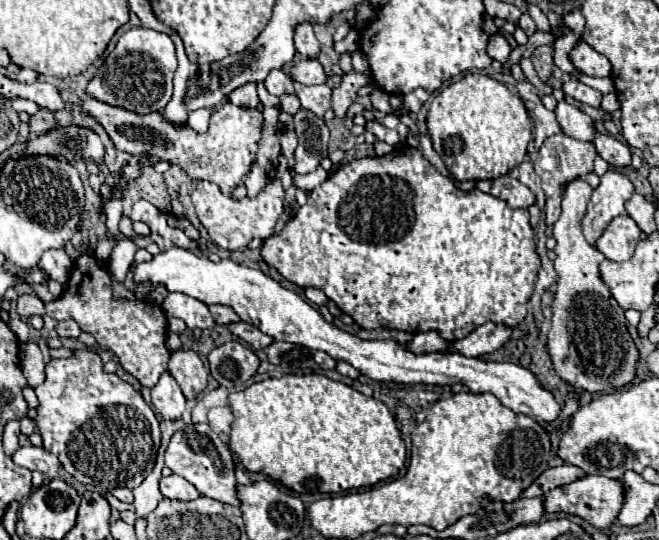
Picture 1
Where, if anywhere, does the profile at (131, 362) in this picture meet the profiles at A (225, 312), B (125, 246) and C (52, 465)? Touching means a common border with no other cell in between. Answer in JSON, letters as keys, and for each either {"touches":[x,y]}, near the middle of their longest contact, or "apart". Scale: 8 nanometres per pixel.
{"A":"apart","B":{"touches":[109,271]},"C":"apart"}

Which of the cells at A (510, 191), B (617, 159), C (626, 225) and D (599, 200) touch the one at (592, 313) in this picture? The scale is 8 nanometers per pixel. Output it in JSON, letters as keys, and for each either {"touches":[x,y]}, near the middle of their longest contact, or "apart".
{"A":"apart","B":"apart","C":{"touches":[600,251]},"D":{"touches":[582,221]}}

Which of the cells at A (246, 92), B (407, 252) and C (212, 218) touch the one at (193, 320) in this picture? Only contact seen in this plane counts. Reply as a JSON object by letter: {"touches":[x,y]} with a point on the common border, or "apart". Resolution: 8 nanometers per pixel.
{"A":"apart","B":"apart","C":"apart"}

